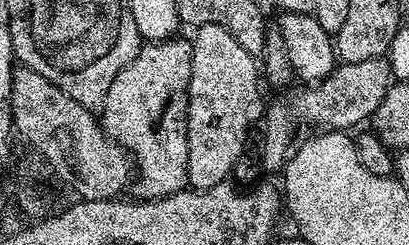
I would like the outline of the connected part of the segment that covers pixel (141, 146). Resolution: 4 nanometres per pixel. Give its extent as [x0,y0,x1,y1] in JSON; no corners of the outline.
[101,38,191,198]

